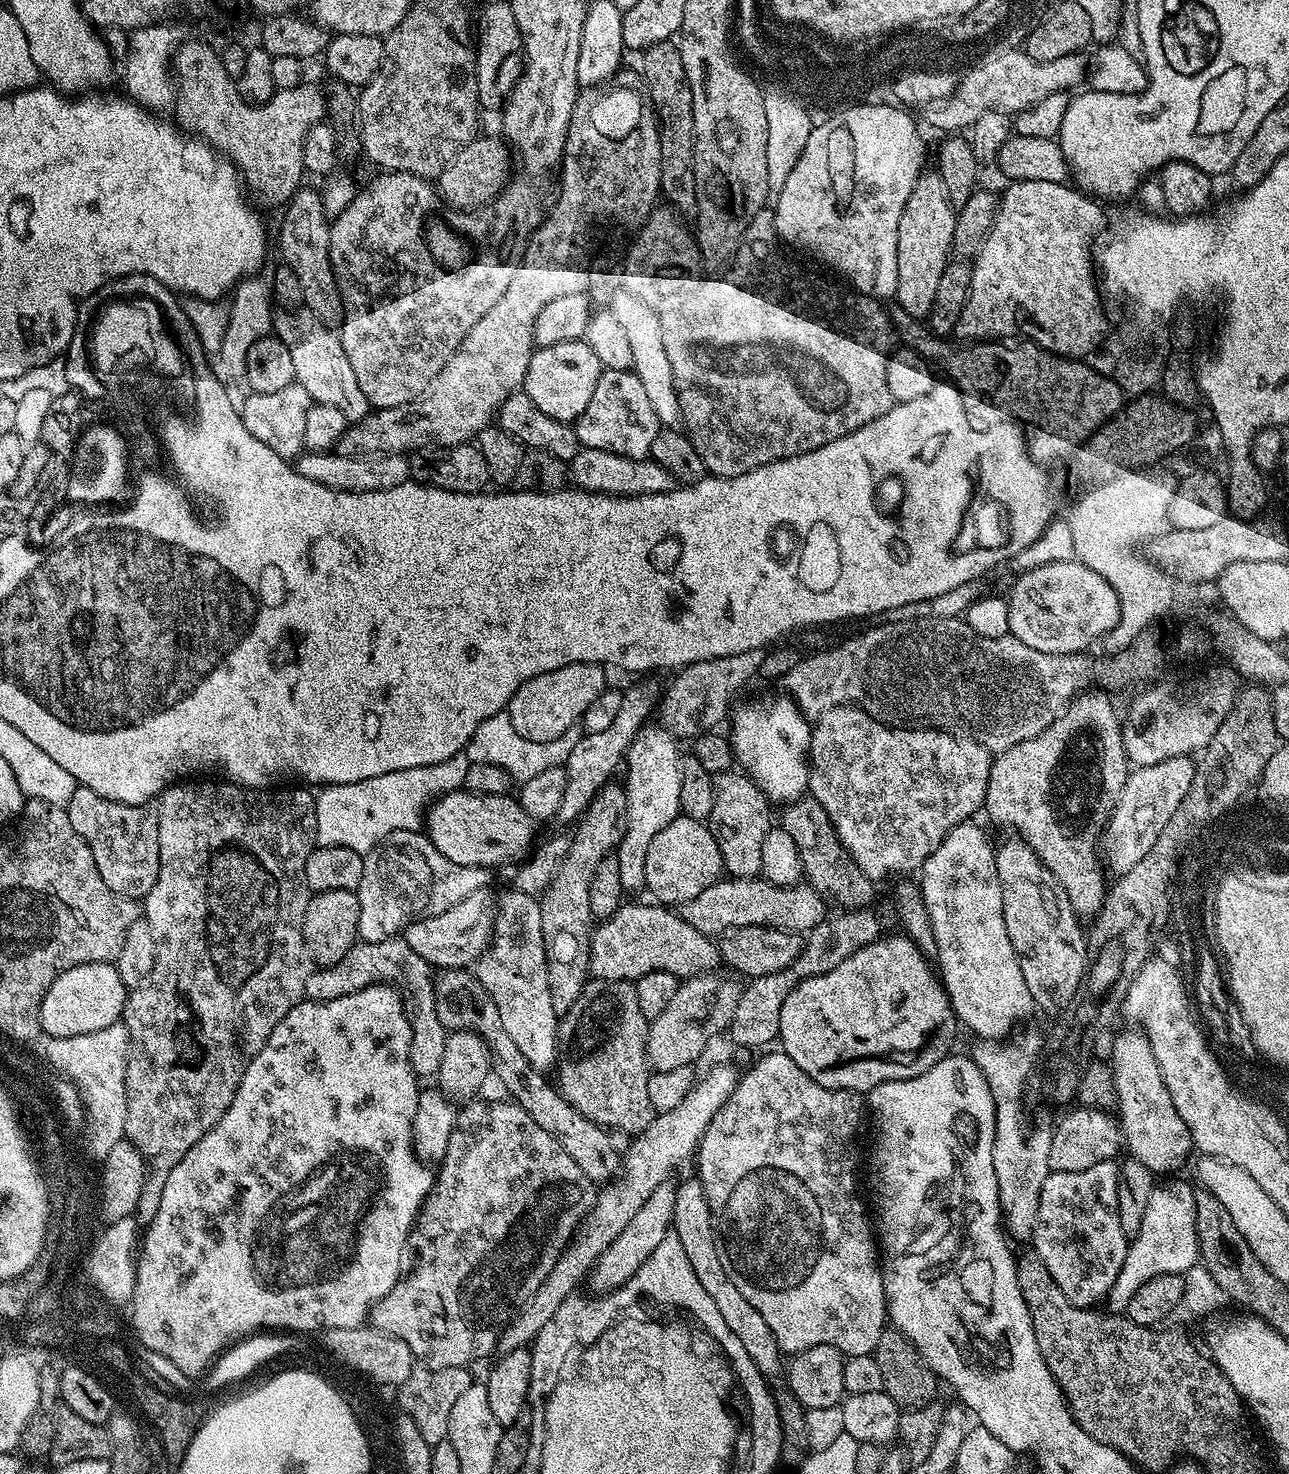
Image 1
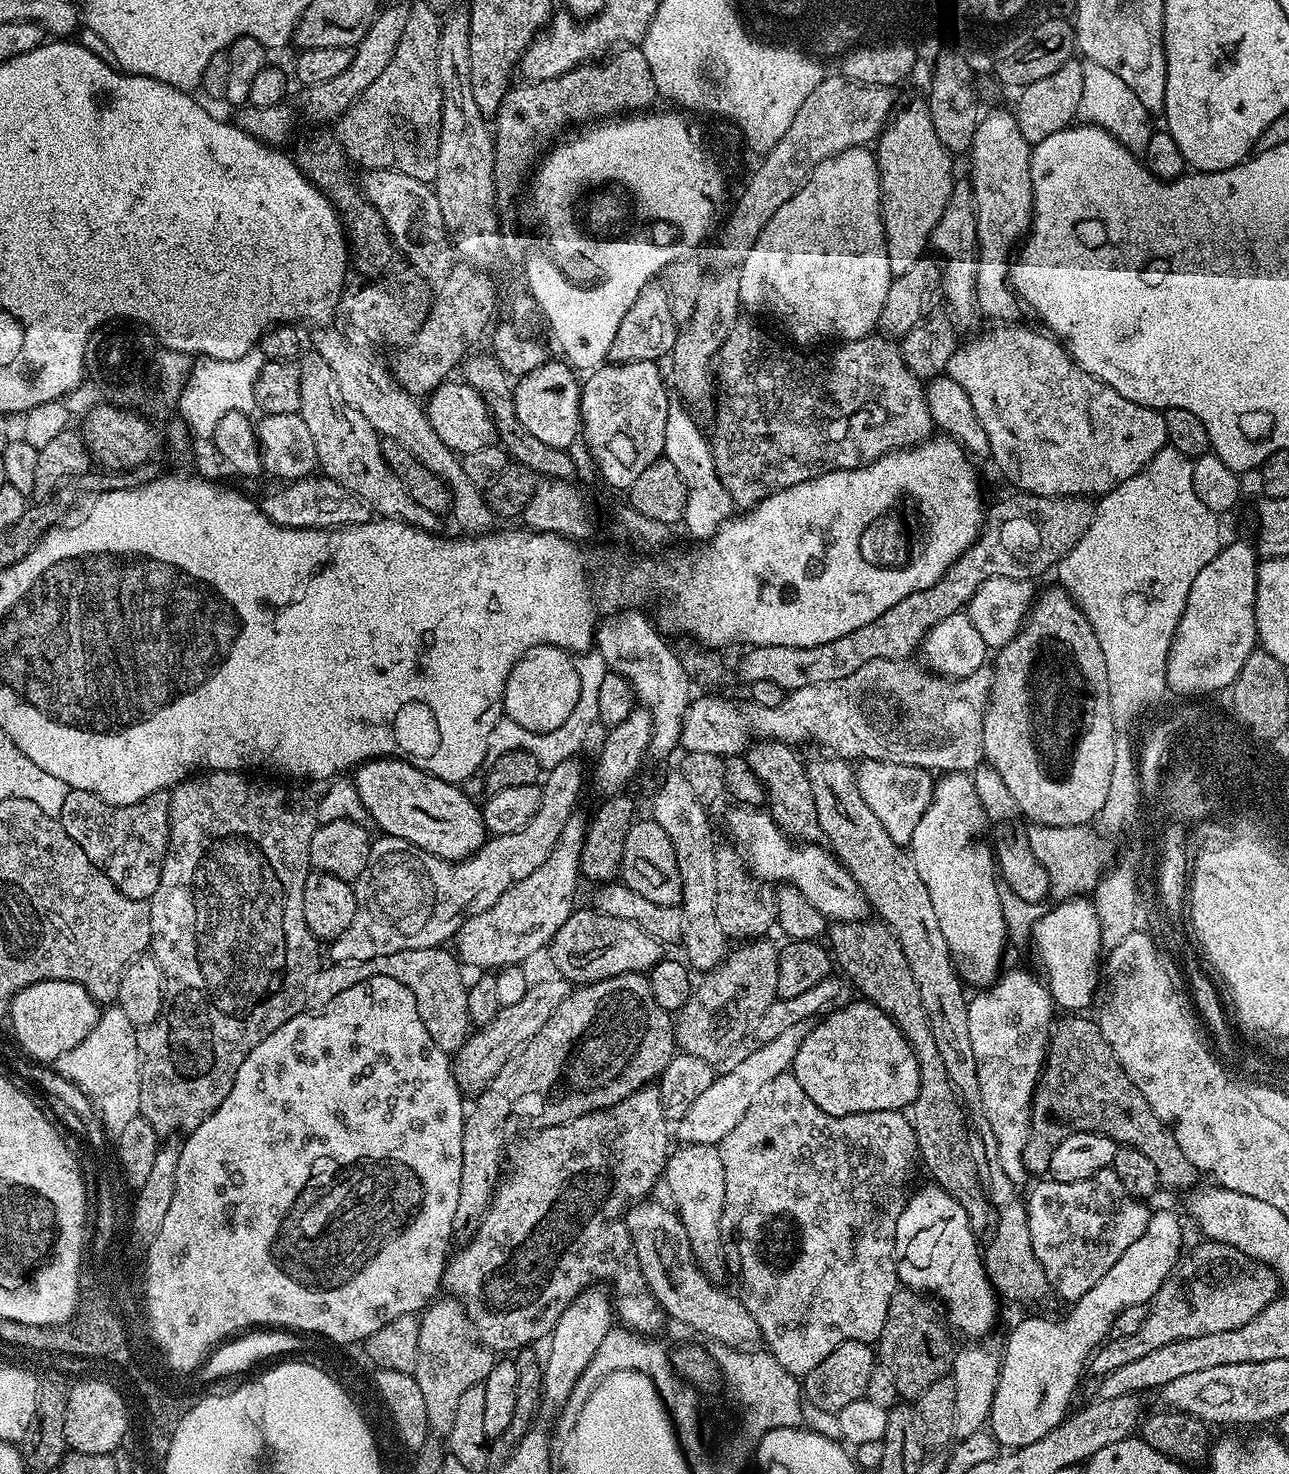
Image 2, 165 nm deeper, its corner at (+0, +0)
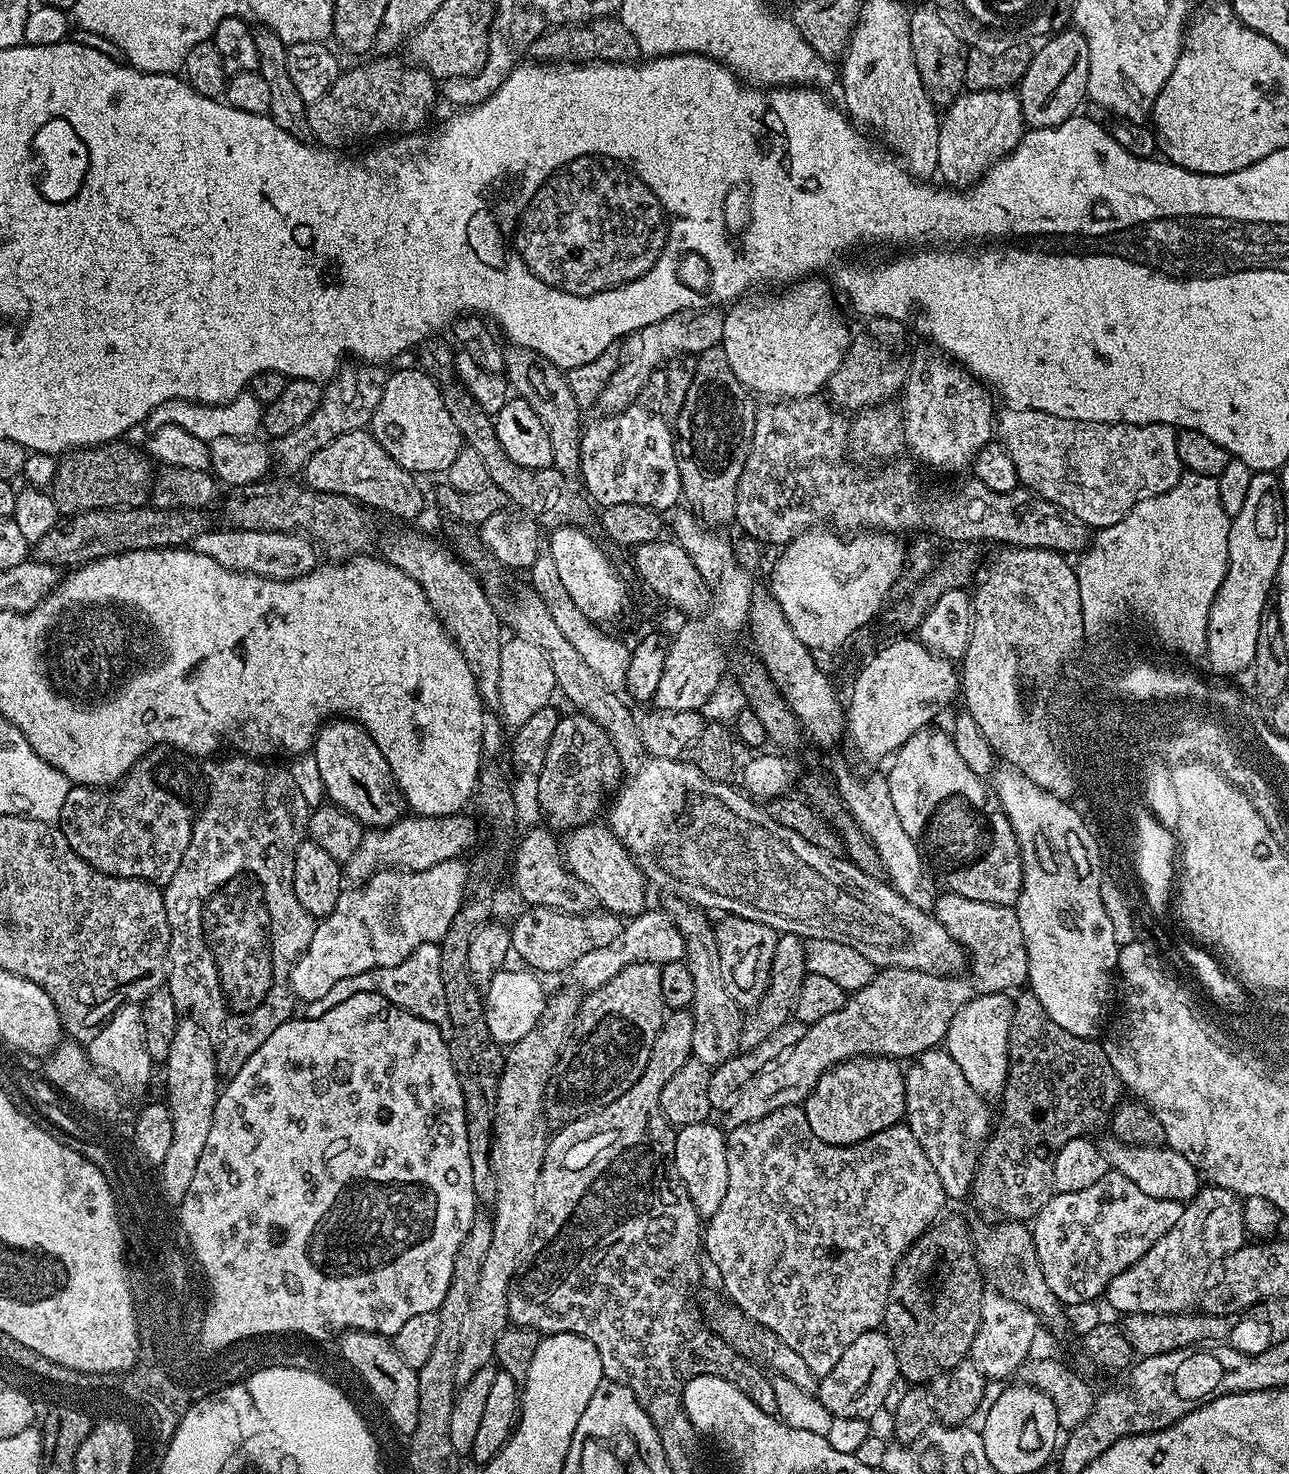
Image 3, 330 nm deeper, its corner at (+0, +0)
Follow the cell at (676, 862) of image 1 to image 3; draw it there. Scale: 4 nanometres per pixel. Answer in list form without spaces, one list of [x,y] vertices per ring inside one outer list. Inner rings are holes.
[[[593,822],[573,827],[563,837],[562,855],[568,869],[578,878],[582,878],[582,882],[586,882],[590,890],[594,890],[603,909],[614,912],[621,918],[631,918],[649,907],[649,885],[644,872],[637,866],[636,859],[627,846],[603,823]]]

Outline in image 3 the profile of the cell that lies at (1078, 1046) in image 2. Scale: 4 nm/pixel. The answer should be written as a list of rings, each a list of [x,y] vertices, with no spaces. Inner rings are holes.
[[[1031,990],[1017,991],[1012,1001],[1012,1025],[1008,1031],[1008,1059],[1008,1081],[1004,1083],[1002,1093],[1004,1105],[1001,1106],[1000,1112],[998,1108],[998,1123],[979,1153],[976,1174],[972,1177],[970,1191],[976,1195],[978,1203],[985,1204],[986,1207],[993,1208],[996,1212],[1004,1212],[1000,1214],[1005,1217],[1034,1218],[1042,1210],[1042,1206],[1046,1206],[1046,1202],[1050,1202],[1050,1198],[1057,1193],[1054,1186],[1054,1158],[1058,1154],[1058,1150],[1062,1150],[1062,1146],[1066,1146],[1066,1142],[1087,1137],[1092,1134],[1088,1132],[1096,1132],[1103,1124],[1105,1127],[1109,1123],[1110,1114],[1115,1112],[1121,1103],[1122,1085],[1114,1066],[1110,1066],[1110,1058],[1104,1052],[1103,1043],[1097,1042],[1095,1039],[1078,1038],[1074,1034],[1070,1034],[1070,1030],[1062,1030],[1062,1026],[1058,1026],[1058,1022],[1054,1022],[1054,1018],[1050,1018],[1046,1014],[1046,1010],[1042,1010],[1042,1002],[1038,1002],[1038,998]]]

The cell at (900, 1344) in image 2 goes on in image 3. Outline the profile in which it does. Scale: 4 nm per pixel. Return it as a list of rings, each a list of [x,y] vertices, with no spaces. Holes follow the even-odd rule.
[[[947,1216],[937,1219],[909,1246],[894,1270],[888,1291],[882,1328],[894,1346],[897,1373],[912,1386],[927,1385],[935,1376],[969,1359],[980,1325],[986,1281],[976,1261],[976,1249],[972,1247],[970,1224],[960,1216]]]

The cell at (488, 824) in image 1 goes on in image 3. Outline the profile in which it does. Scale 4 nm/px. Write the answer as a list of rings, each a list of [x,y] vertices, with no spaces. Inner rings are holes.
[[[333,718],[316,735],[314,755],[322,774],[324,795],[336,807],[349,812],[365,829],[389,828],[401,819],[406,804],[394,774],[374,738],[352,718]]]

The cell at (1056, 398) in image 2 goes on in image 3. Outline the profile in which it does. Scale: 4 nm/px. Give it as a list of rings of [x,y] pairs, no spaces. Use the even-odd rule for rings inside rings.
[[[1005,407],[1004,413],[998,416],[998,440],[1004,445],[1004,448],[1010,454],[1014,462],[1014,470],[1018,470],[1020,484],[1027,488],[1029,492],[1035,492],[1036,495],[1048,500],[1056,505],[1061,512],[1067,514],[1073,521],[1079,522],[1089,529],[1099,530],[1114,526],[1114,522],[1122,522],[1126,514],[1140,500],[1145,498],[1154,498],[1154,494],[1166,494],[1170,486],[1174,486],[1182,475],[1182,465],[1178,458],[1178,442],[1176,441],[1177,429],[1169,424],[1093,424],[1086,420],[1071,420],[1070,418],[1058,418],[1054,414],[1046,414],[1038,410],[1029,408],[1010,408]]]

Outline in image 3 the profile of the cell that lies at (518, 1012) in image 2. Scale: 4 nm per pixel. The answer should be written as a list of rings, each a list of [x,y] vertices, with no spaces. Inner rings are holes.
[[[645,910],[640,915],[631,917],[621,927],[618,938],[610,942],[610,946],[598,946],[598,950],[590,950],[590,954],[582,954],[582,958],[578,958],[578,962],[572,964],[570,975],[577,980],[575,983],[585,993],[606,986],[606,982],[610,982],[614,974],[618,974],[631,964],[662,965],[685,959],[686,937],[676,925],[676,921],[668,915],[667,911],[652,911]]]

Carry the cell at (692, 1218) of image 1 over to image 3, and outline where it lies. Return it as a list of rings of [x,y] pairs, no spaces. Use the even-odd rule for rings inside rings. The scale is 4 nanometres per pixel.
[[[712,1123],[679,1129],[672,1159],[675,1179],[683,1184],[686,1194],[690,1194],[690,1202],[694,1202],[702,1218],[712,1216],[718,1206],[722,1206],[722,1198],[726,1198],[726,1186],[730,1182],[730,1170],[726,1167],[726,1132],[719,1123]]]

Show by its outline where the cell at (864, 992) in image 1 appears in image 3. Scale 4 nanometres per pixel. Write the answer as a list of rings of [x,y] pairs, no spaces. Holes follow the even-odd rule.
[[[856,1056],[824,1072],[802,1105],[810,1130],[822,1142],[846,1146],[901,1123],[905,1069],[896,1064],[899,1063],[895,1059],[886,1056]]]

